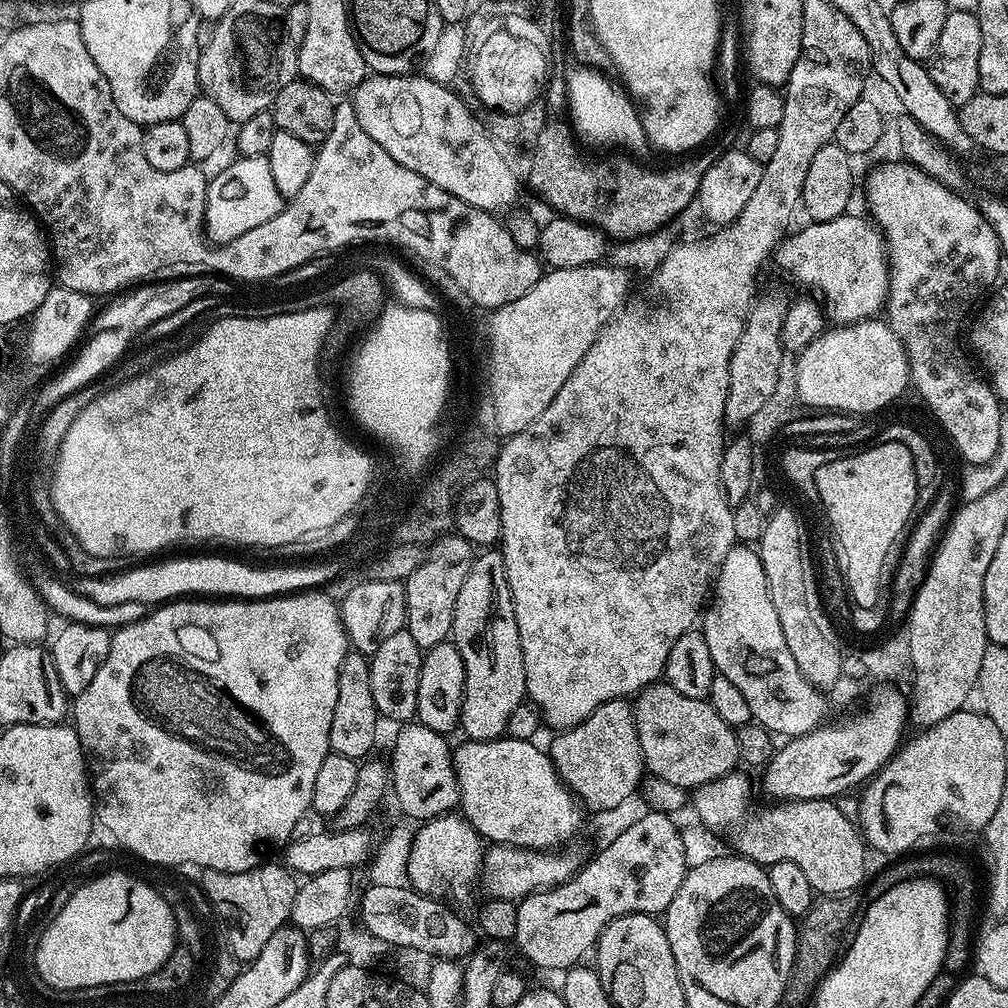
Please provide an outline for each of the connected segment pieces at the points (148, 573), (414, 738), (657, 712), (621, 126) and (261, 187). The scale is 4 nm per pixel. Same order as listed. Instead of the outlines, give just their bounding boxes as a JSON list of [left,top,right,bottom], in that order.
[[77,556,246,606],[390,722,460,822],[634,682,740,790],[562,60,649,156],[204,156,286,244]]

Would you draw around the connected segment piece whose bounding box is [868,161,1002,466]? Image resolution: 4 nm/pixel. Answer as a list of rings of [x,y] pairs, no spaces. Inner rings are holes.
[[[886,161],[886,162],[884,162],[884,163],[877,163],[877,164],[876,164],[876,165],[875,165],[875,167],[873,167],[873,168],[872,168],[872,169],[871,169],[871,170],[873,170],[873,172],[872,172],[872,173],[870,173],[870,174],[869,174],[869,176],[868,176],[868,204],[869,204],[869,206],[870,206],[870,207],[872,207],[872,213],[870,213],[870,216],[871,216],[871,219],[872,219],[872,220],[873,220],[873,221],[875,221],[875,223],[876,223],[876,224],[877,224],[877,225],[879,225],[879,227],[880,227],[880,228],[881,228],[881,229],[883,229],[883,231],[884,231],[884,232],[885,232],[885,233],[886,233],[886,243],[887,243],[887,246],[888,246],[888,262],[889,262],[889,265],[890,265],[890,267],[889,267],[889,269],[888,269],[888,277],[889,277],[889,280],[888,280],[888,302],[887,302],[887,305],[886,305],[886,319],[887,319],[887,321],[888,321],[888,323],[889,323],[889,324],[891,324],[891,326],[892,326],[892,328],[893,328],[893,329],[895,329],[895,331],[896,331],[896,332],[897,332],[897,333],[898,333],[898,334],[899,334],[899,338],[900,338],[900,340],[901,340],[901,341],[903,341],[903,343],[904,343],[904,348],[905,348],[905,349],[907,349],[907,351],[908,351],[908,365],[909,365],[909,371],[910,371],[910,380],[911,380],[911,383],[912,383],[912,384],[913,384],[913,385],[914,385],[914,388],[917,388],[917,390],[918,390],[918,391],[920,391],[920,396],[921,396],[921,398],[922,398],[922,399],[924,399],[924,400],[925,400],[925,402],[926,402],[926,403],[928,403],[928,404],[929,404],[929,406],[930,406],[930,407],[932,407],[932,412],[933,412],[933,414],[934,414],[934,415],[936,415],[936,416],[937,416],[937,418],[938,418],[938,419],[940,419],[940,424],[941,424],[941,426],[942,426],[942,427],[944,427],[944,428],[945,428],[945,430],[946,430],[946,431],[948,431],[948,436],[949,436],[949,438],[950,438],[950,439],[952,439],[952,444],[953,444],[953,446],[954,446],[954,447],[956,447],[956,448],[957,448],[957,450],[958,450],[958,451],[960,451],[960,456],[961,456],[961,458],[962,458],[962,459],[964,459],[964,460],[965,460],[965,462],[966,462],[966,463],[968,463],[968,466],[975,466],[975,465],[977,465],[977,464],[988,464],[988,463],[989,463],[989,462],[991,462],[991,460],[992,460],[992,459],[993,459],[993,458],[994,458],[994,457],[996,457],[996,451],[997,451],[997,450],[998,450],[998,442],[999,442],[999,441],[1000,441],[1000,417],[1001,417],[1001,415],[1002,415],[1002,409],[1000,409],[1000,408],[1002,408],[1002,402],[1001,402],[1001,401],[1000,401],[1000,399],[998,399],[998,398],[997,398],[997,396],[996,396],[996,391],[994,391],[994,389],[992,389],[992,385],[991,385],[991,383],[989,383],[989,381],[988,381],[988,380],[987,380],[987,379],[985,379],[985,377],[984,377],[984,376],[983,376],[983,375],[981,375],[981,373],[980,373],[980,372],[979,372],[979,371],[978,371],[978,368],[977,368],[977,365],[976,365],[976,364],[975,364],[975,363],[973,363],[973,364],[974,364],[974,365],[972,365],[972,364],[971,364],[971,362],[970,362],[970,361],[968,361],[968,356],[969,356],[969,353],[968,353],[968,352],[967,352],[967,351],[966,351],[966,348],[965,348],[965,352],[966,352],[966,353],[964,353],[964,348],[963,348],[963,346],[962,346],[962,345],[960,345],[960,339],[962,339],[962,338],[963,338],[963,336],[964,336],[964,339],[965,339],[965,336],[966,336],[966,325],[967,325],[967,324],[968,324],[968,323],[969,323],[969,320],[970,320],[970,317],[971,317],[971,316],[972,316],[972,315],[973,315],[973,312],[972,312],[972,307],[974,307],[974,306],[975,306],[975,304],[976,304],[976,303],[978,303],[978,304],[977,304],[977,305],[979,305],[979,304],[980,304],[980,303],[981,303],[981,301],[983,301],[983,300],[984,300],[984,299],[985,299],[985,296],[984,296],[984,291],[986,291],[986,290],[987,290],[987,288],[988,288],[988,287],[990,287],[990,288],[989,288],[989,289],[991,289],[991,288],[992,288],[992,287],[993,287],[993,285],[995,285],[995,284],[996,284],[996,283],[997,283],[997,281],[996,281],[996,282],[995,282],[995,280],[996,280],[996,279],[998,279],[998,278],[999,278],[999,276],[1000,276],[1000,262],[1002,262],[1002,255],[1001,255],[1001,250],[1000,250],[1000,244],[999,244],[999,238],[998,238],[998,234],[997,234],[997,233],[996,233],[996,232],[995,232],[995,230],[994,230],[994,226],[992,226],[992,225],[991,225],[991,224],[990,224],[990,222],[988,222],[988,221],[987,221],[987,218],[985,218],[985,217],[984,217],[984,216],[983,216],[983,214],[981,214],[981,212],[980,212],[980,211],[979,211],[979,209],[977,209],[977,208],[976,208],[976,205],[975,205],[975,203],[973,203],[973,201],[972,201],[972,200],[971,200],[971,199],[969,199],[969,197],[968,197],[968,200],[967,200],[967,198],[966,198],[966,197],[964,197],[964,196],[959,196],[959,194],[958,194],[958,193],[960,193],[960,192],[959,192],[959,191],[956,191],[956,190],[953,190],[953,189],[951,189],[951,188],[948,188],[948,187],[947,187],[947,186],[945,186],[945,185],[944,185],[944,184],[943,184],[943,183],[942,183],[942,182],[940,182],[940,181],[938,181],[938,180],[935,180],[935,178],[934,178],[934,177],[930,177],[930,176],[928,176],[928,175],[927,175],[927,173],[925,173],[925,172],[923,172],[923,171],[922,171],[922,169],[920,169],[920,168],[918,168],[918,167],[916,167],[916,166],[915,166],[915,165],[913,165],[913,164],[911,164],[911,163],[908,163],[908,162],[906,162],[906,161]]]

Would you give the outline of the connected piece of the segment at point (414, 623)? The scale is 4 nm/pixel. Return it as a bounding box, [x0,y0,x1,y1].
[404,534,474,650]

